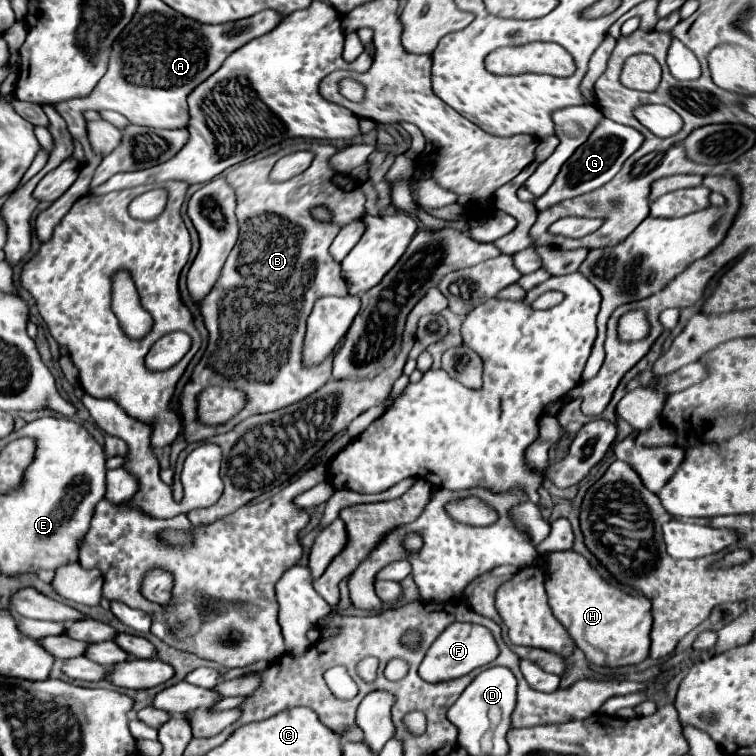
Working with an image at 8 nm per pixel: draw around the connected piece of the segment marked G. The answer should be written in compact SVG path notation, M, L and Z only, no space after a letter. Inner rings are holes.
M604 118L594 128L594 132L588 136L588 140L582 146L578 146L576 152L562 164L554 184L546 190L544 196L540 196L536 200L536 208L546 210L562 200L568 200L568 198L574 198L574 196L580 196L580 194L586 194L586 192L592 192L592 190L604 186L618 172L618 168L622 168L624 160L640 148L642 142L644 142L644 136L638 130ZM616 162L618 162L618 168L616 168Z

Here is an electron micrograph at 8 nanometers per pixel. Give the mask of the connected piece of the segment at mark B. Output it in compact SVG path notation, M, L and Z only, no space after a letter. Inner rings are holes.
M294 144L266 158L240 164L226 174L226 180L236 190L240 238L226 258L214 288L202 300L202 316L210 332L210 342L180 396L180 408L186 418L184 436L188 442L202 442L214 434L228 432L248 416L274 412L300 402L332 378L330 364L345 336L322 364L306 368L302 364L306 318L320 296L348 296L340 264L330 256L328 248L340 226L366 214L366 196L360 184L344 174L340 178L330 168L328 160L334 152L336 148L332 144ZM296 150L312 150L316 154L310 172L302 172L282 184L272 182L270 170L276 160ZM320 204L332 210L334 220L330 224L320 224L310 216L310 208ZM210 386L228 386L246 394L246 406L226 424L208 426L198 418L198 396Z

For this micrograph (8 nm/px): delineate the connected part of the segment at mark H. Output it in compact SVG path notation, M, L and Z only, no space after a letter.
M574 550L546 556L544 570L552 614L564 624L590 664L618 668L638 664L648 656L652 628L652 606L648 598L624 592Z

